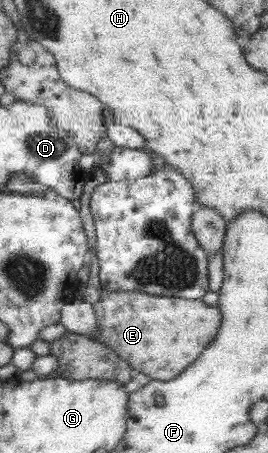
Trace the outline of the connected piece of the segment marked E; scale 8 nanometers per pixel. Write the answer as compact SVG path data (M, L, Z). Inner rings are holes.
M102 288L101 298L94 309L101 329L95 340L128 360L134 369L152 380L163 382L176 379L186 367L195 363L217 339L223 325L223 313L219 307L210 307L203 299L157 297L141 291Z

